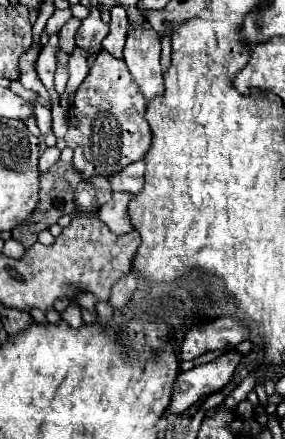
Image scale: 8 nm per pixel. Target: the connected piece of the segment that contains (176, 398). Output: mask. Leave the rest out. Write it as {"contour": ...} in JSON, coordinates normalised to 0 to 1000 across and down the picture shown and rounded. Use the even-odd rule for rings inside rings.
{"contour":[[[779,804],[737,827],[695,831],[667,845],[632,845],[604,886],[596,923],[582,927],[582,945],[646,941],[674,923],[688,923],[709,904],[772,891],[814,859],[828,831],[842,827],[842,804]]]}

